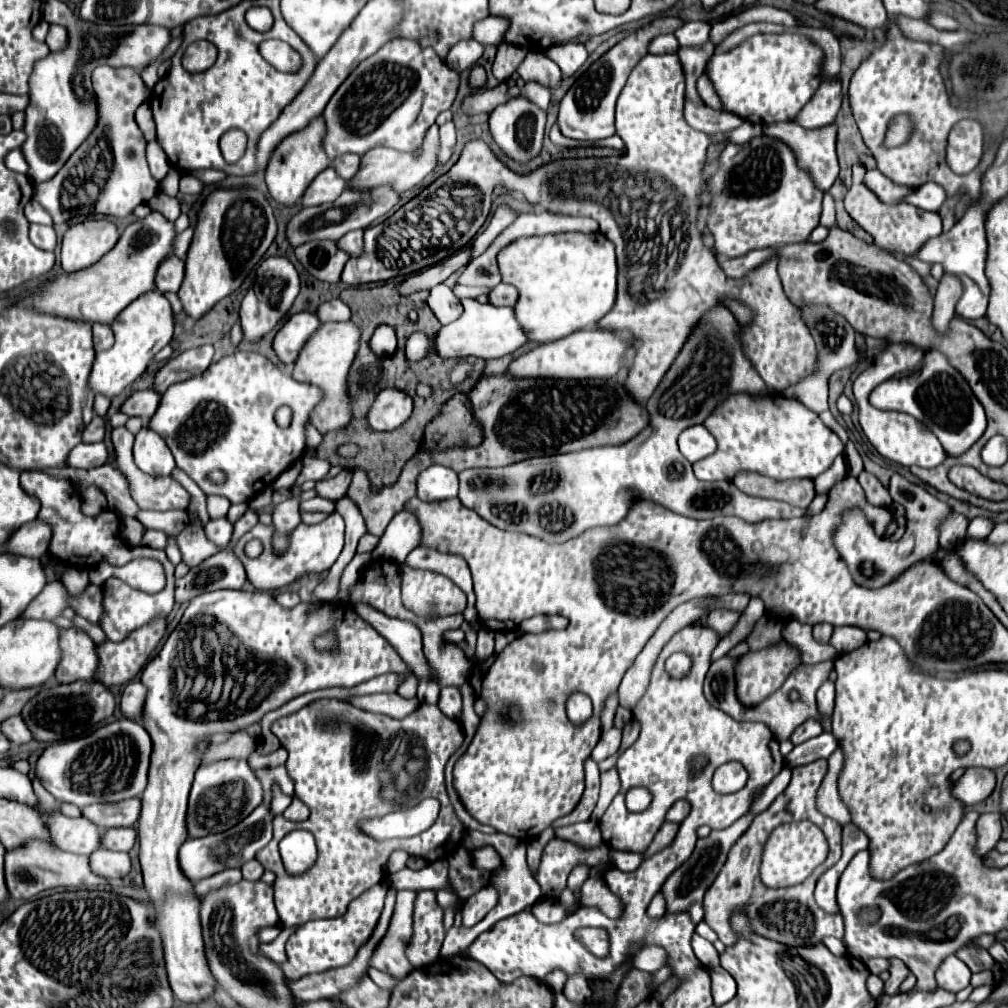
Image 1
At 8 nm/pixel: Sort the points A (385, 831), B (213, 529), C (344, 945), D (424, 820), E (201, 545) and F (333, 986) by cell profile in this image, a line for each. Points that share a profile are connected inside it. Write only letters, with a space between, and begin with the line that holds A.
A D
B
C
E
F

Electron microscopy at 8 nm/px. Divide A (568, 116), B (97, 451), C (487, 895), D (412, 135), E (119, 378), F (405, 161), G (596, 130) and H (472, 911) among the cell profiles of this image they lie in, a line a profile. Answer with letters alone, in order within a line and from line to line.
A G
B
C H
D
E
F

